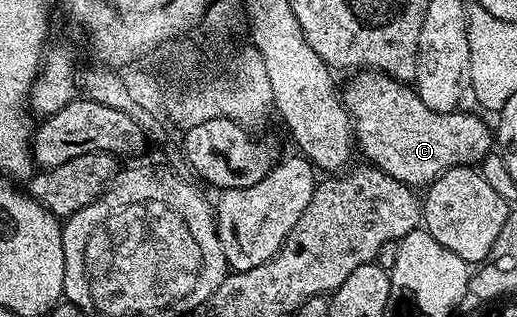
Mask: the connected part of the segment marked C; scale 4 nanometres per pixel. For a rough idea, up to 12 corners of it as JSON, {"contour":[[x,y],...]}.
{"contour":[[385,73],[343,85],[356,148],[410,187],[480,166],[495,137]]}

